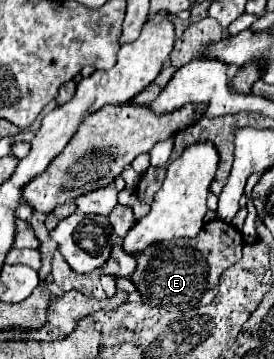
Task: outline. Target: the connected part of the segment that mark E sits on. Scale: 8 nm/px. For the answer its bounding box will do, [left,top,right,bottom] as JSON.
[131,218,243,310]

